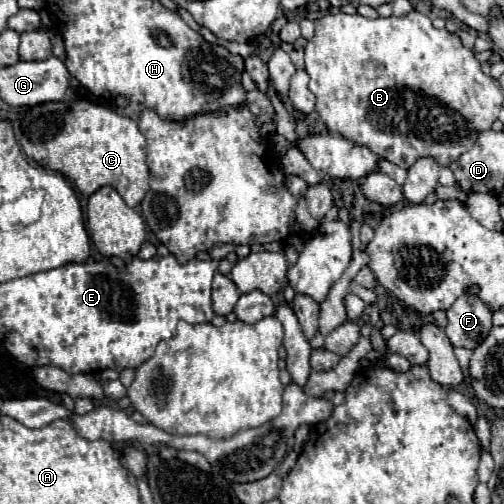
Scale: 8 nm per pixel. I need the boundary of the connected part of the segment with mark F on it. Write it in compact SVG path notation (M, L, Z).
M471 286L447 310L447 338L453 346L477 348L491 330L491 308L479 300L479 288Z

